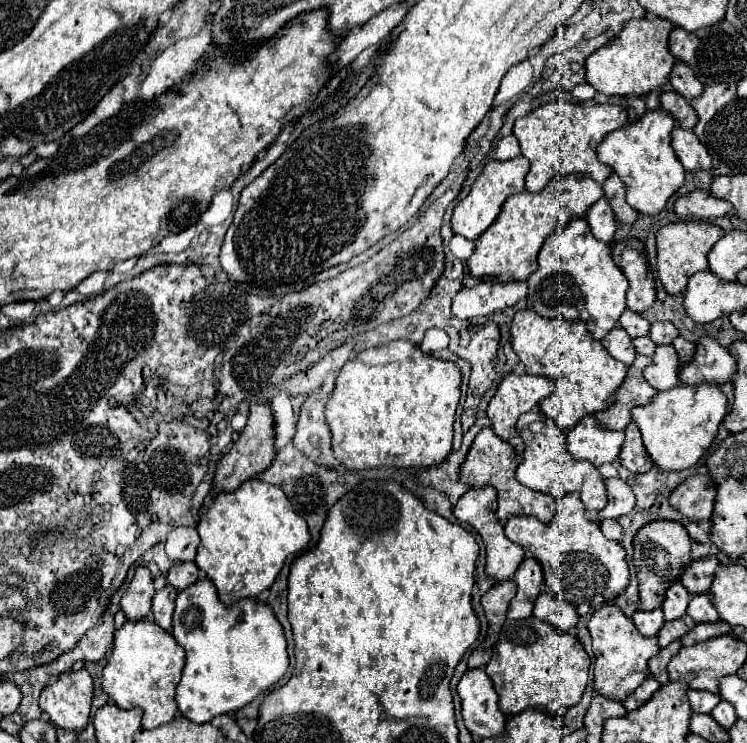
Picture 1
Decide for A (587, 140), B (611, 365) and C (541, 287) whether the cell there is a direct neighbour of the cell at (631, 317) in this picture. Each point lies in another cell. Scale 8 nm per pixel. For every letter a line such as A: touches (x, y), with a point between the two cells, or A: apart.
A: apart
B: apart
C: touches (620, 316)

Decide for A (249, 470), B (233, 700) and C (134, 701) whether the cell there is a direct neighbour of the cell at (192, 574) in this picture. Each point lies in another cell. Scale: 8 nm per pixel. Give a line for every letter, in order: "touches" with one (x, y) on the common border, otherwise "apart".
A: apart
B: touches (188, 587)
C: apart

